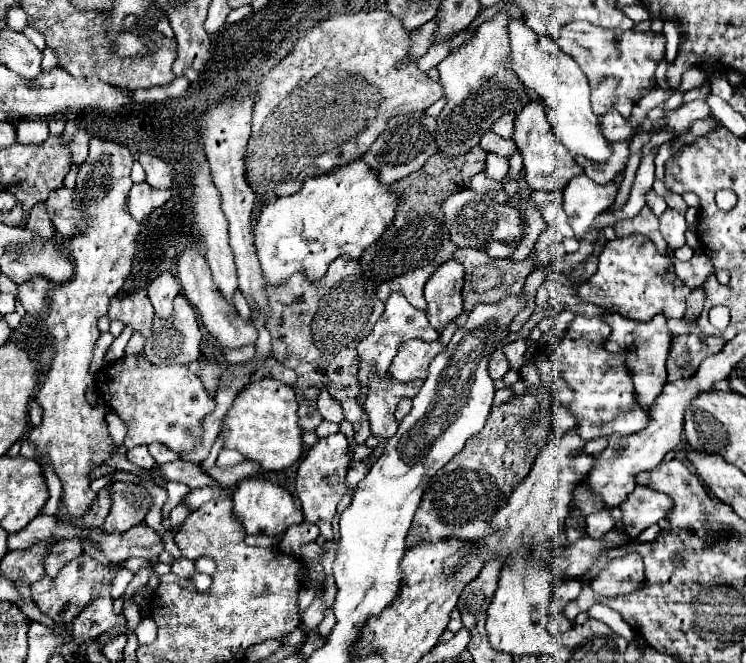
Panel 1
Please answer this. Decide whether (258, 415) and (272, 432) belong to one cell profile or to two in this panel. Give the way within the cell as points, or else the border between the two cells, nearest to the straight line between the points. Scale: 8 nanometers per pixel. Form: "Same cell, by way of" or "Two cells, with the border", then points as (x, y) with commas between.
Same cell, by way of (264, 425)

